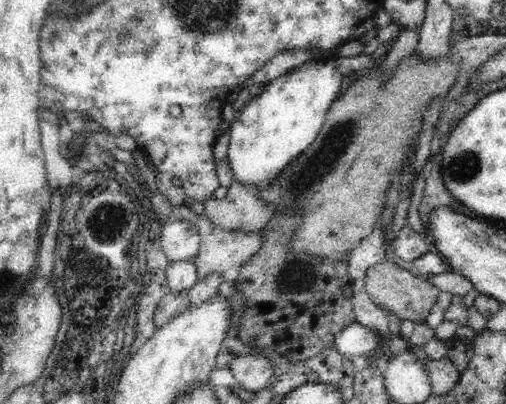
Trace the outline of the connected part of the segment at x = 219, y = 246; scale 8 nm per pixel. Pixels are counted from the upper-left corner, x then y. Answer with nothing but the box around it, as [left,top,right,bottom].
[171,205,263,279]

